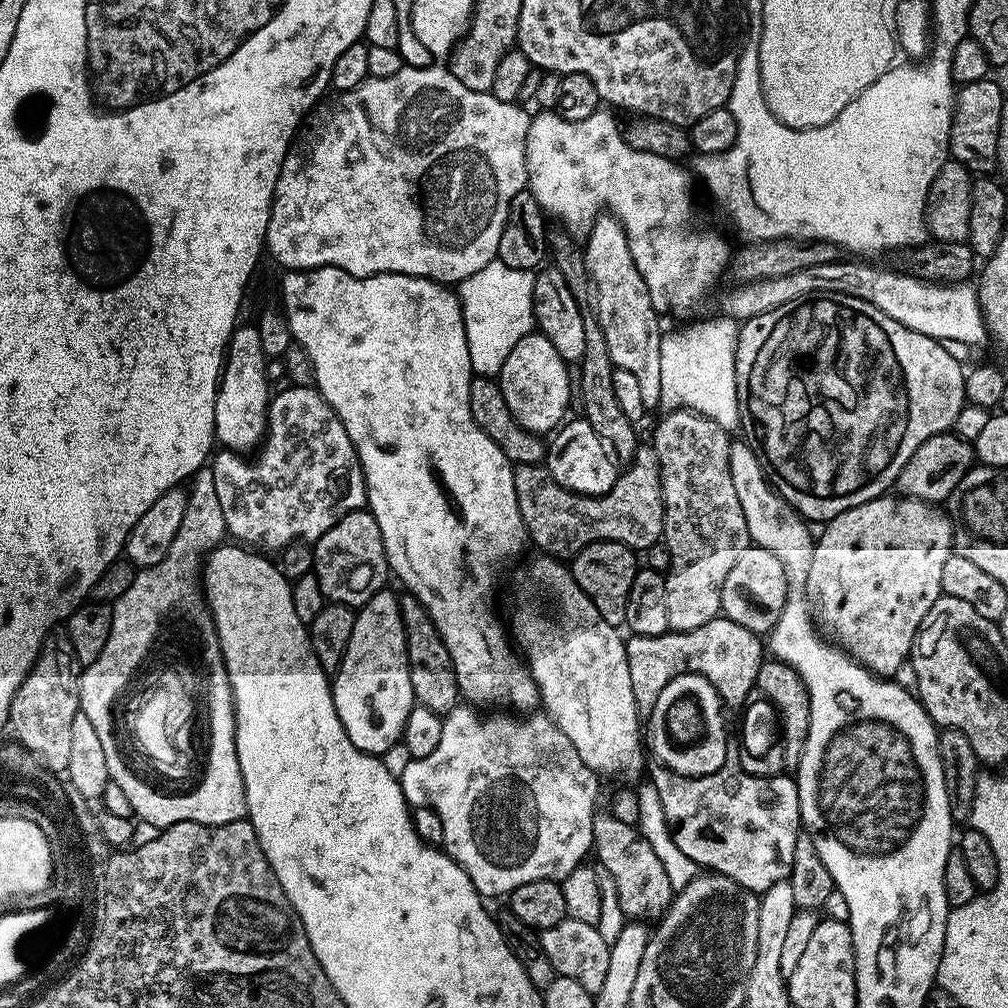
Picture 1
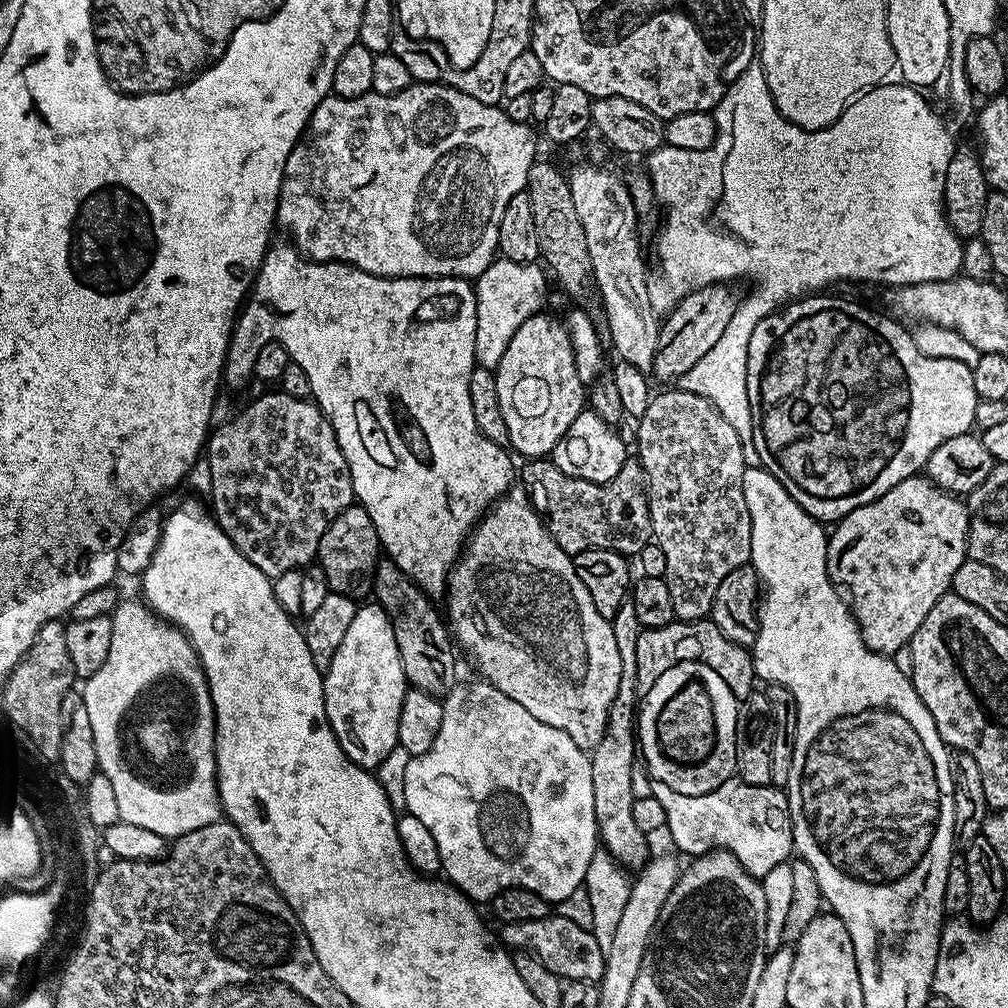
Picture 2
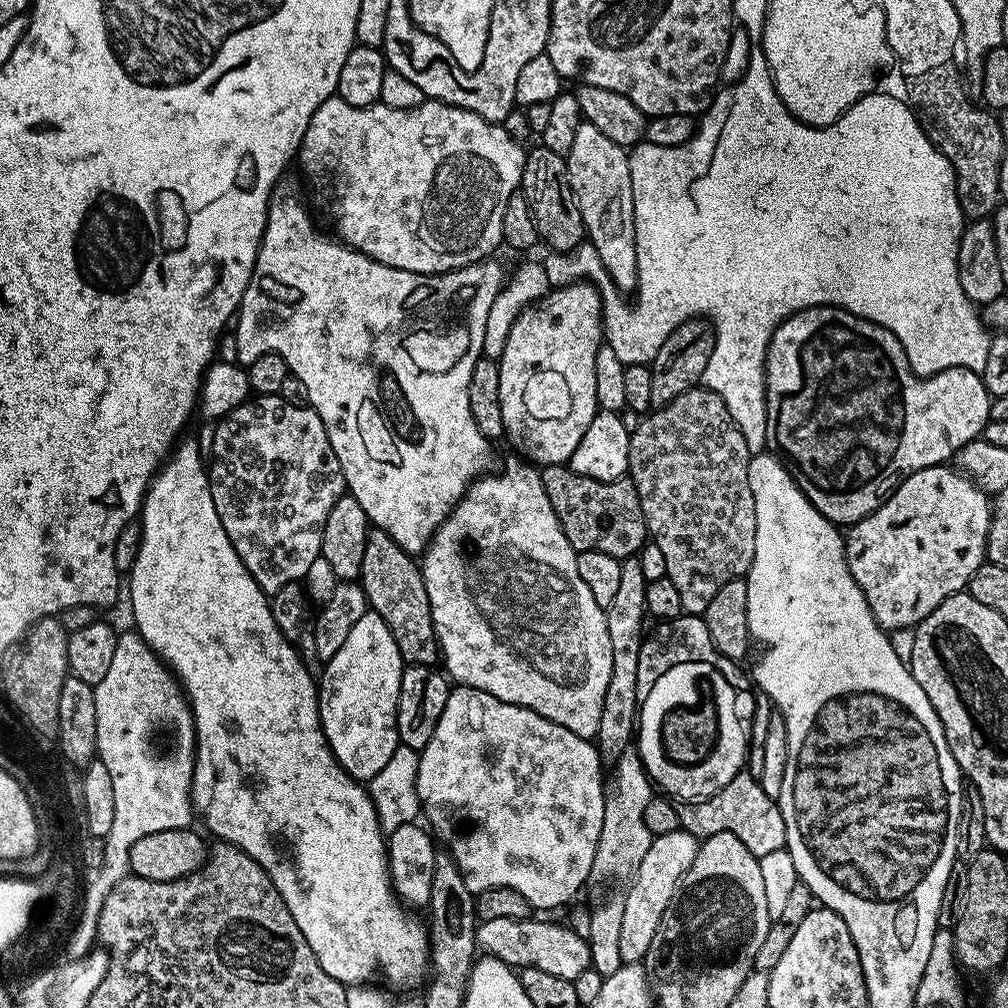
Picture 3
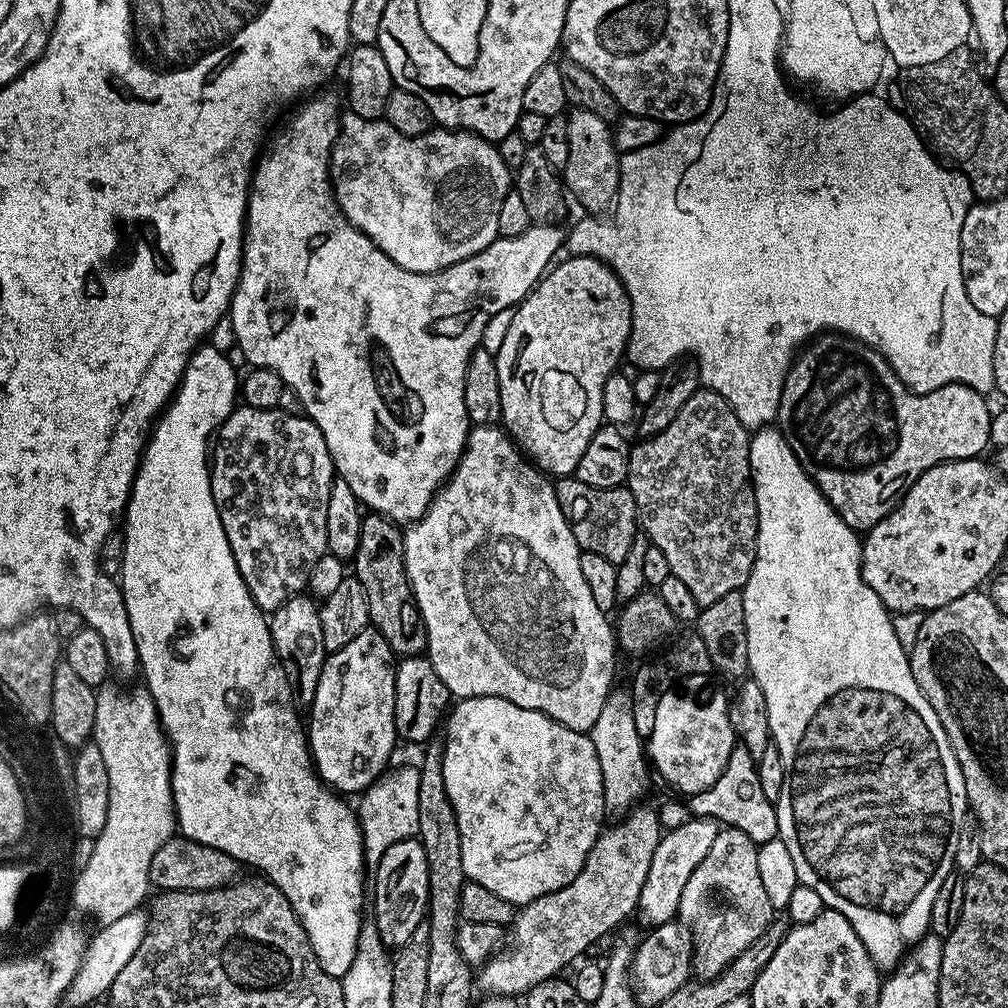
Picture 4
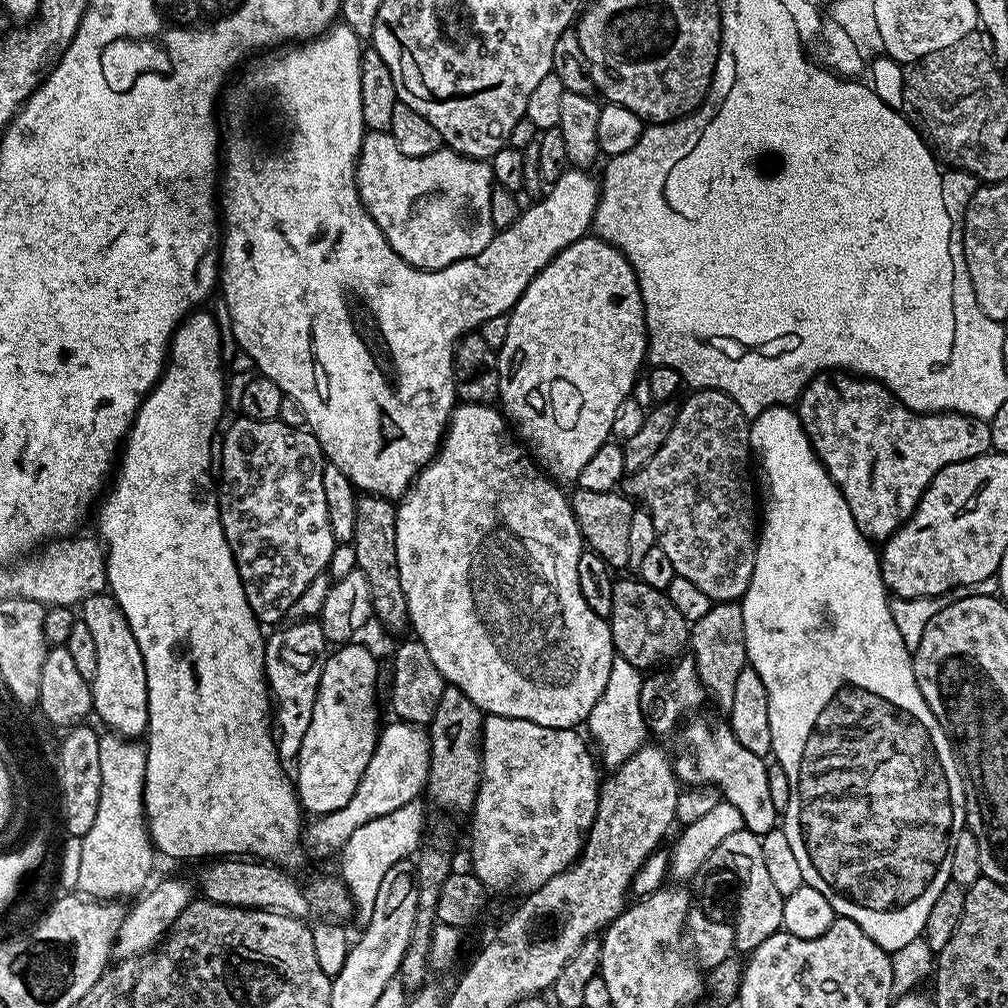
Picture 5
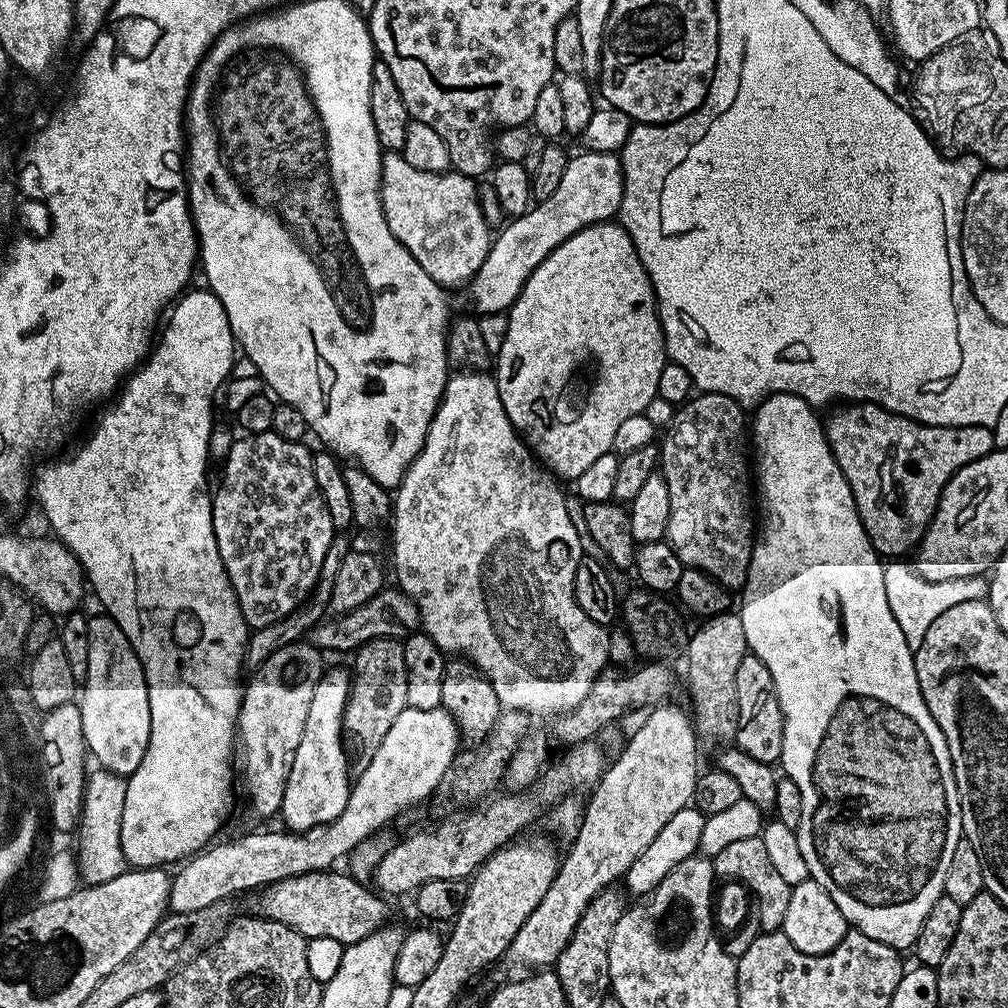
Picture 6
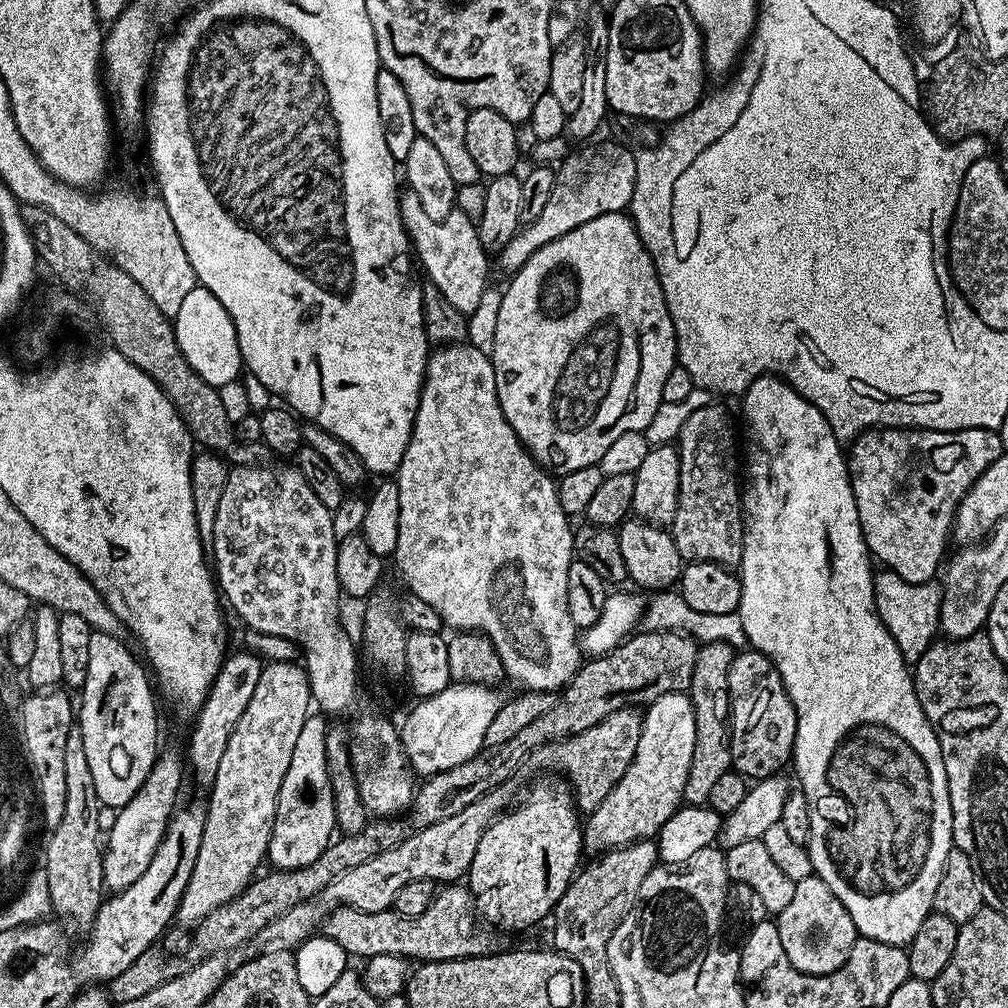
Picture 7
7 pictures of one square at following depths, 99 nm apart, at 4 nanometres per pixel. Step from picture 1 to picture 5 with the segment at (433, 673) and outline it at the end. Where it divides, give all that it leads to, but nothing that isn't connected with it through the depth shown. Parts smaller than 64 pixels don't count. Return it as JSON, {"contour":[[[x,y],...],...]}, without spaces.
{"contour":[[[360,494],[356,497],[354,514],[354,538],[352,539],[357,569],[366,574],[370,585],[372,615],[384,628],[400,632],[409,627],[406,590],[402,590],[402,578],[398,574],[398,550],[396,549],[396,504],[387,496]]]}

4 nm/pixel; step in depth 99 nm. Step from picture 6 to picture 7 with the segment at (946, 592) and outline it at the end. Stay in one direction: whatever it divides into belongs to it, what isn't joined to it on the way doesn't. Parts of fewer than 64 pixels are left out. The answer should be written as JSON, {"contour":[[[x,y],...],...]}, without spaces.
{"contour":[[[880,570],[875,573],[876,581],[876,612],[880,620],[890,630],[894,642],[898,642],[898,650],[902,650],[904,661],[909,666],[915,666],[920,661],[920,656],[937,639],[940,632],[940,607],[942,606],[943,591],[936,590],[933,596],[933,585],[911,584],[898,574],[887,570]]]}

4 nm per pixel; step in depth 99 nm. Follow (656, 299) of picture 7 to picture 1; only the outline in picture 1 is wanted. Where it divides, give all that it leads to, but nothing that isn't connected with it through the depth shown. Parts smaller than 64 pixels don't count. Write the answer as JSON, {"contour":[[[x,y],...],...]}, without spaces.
{"contour":[[[533,330],[510,350],[498,375],[500,393],[504,395],[504,401],[512,417],[527,432],[545,434],[544,432],[549,431],[548,433],[551,433],[559,428],[565,417],[569,415],[568,403],[574,400],[574,382],[572,378],[571,380],[568,378],[568,368],[569,365],[560,357],[558,350],[554,350],[554,342],[550,342],[550,338],[546,338],[538,330]]]}

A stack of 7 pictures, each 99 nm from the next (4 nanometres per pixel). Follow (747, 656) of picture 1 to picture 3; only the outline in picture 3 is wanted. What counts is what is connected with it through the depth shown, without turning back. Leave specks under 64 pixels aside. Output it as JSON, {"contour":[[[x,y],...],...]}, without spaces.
{"contour":[[[681,614],[672,620],[666,620],[655,625],[656,629],[649,631],[645,635],[638,654],[638,694],[643,698],[654,686],[659,675],[671,669],[673,665],[678,665],[683,661],[694,660],[715,660],[712,665],[715,670],[721,672],[722,676],[730,682],[730,686],[737,690],[743,690],[750,684],[750,676],[747,671],[740,669],[741,665],[730,658],[716,658],[718,649],[710,638],[710,630],[706,626],[703,615]]]}

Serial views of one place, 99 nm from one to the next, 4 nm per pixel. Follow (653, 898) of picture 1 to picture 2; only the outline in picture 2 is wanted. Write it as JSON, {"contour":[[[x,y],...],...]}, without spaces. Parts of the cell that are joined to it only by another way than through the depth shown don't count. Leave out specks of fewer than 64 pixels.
{"contour":[[[625,598],[620,603],[618,614],[614,614],[611,621],[614,642],[618,642],[618,654],[622,658],[622,678],[618,682],[618,694],[614,694],[614,702],[610,702],[610,714],[606,718],[606,734],[602,734],[602,742],[598,742],[598,746],[590,749],[592,757],[590,779],[594,785],[594,818],[602,848],[621,866],[639,870],[650,859],[650,851],[648,852],[650,840],[642,830],[638,830],[637,823],[634,822],[636,796],[631,770],[638,763],[636,655],[638,654],[638,638],[642,629],[631,598]]]}

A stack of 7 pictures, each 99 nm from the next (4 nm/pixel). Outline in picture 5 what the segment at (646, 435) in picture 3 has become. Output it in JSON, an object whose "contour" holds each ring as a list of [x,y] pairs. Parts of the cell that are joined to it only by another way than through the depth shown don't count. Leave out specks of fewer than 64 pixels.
{"contour":[[[702,388],[691,394],[693,396],[684,405],[679,405],[674,430],[666,434],[666,442],[662,442],[658,454],[631,473],[631,495],[637,501],[640,499],[650,518],[654,518],[657,545],[666,550],[678,576],[694,582],[694,586],[699,586],[713,602],[739,601],[746,594],[754,574],[758,543],[756,492],[748,473],[750,420],[742,414],[738,402],[725,392]]]}

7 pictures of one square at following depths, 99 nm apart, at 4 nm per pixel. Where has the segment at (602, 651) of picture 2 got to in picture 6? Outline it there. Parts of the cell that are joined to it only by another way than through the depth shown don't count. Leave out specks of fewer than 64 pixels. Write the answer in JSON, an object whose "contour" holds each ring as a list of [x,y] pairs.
{"contour":[[[456,372],[448,377],[422,450],[408,468],[400,487],[395,489],[394,507],[390,517],[392,540],[396,543],[396,549],[392,552],[393,558],[396,559],[396,584],[400,591],[417,604],[422,631],[434,638],[436,645],[446,654],[455,654],[469,660],[490,682],[490,686],[494,686],[494,694],[498,694],[501,709],[527,712],[532,718],[555,718],[578,706],[578,702],[582,702],[582,698],[590,694],[590,686],[594,686],[594,682],[609,663],[609,629],[589,618],[586,610],[582,610],[582,606],[578,606],[576,601],[574,574],[578,570],[582,555],[582,532],[577,521],[576,524],[572,521],[568,504],[564,501],[564,492],[555,482],[557,483],[553,473],[541,467],[527,443],[520,439],[519,432],[510,422],[504,409],[504,399],[498,394],[495,375],[488,372]]]}

